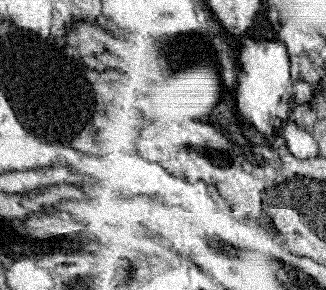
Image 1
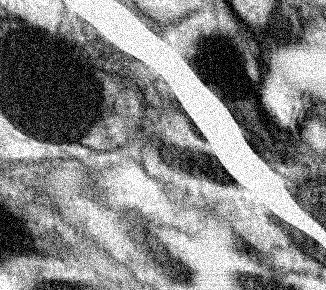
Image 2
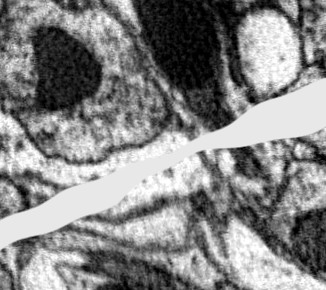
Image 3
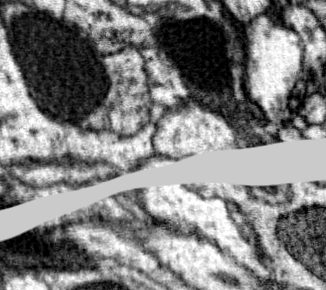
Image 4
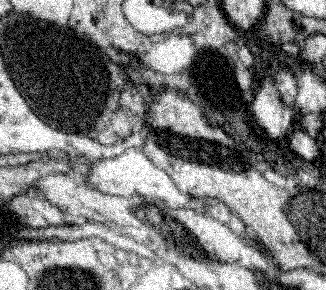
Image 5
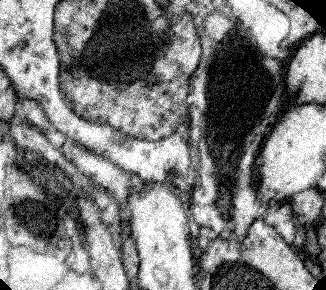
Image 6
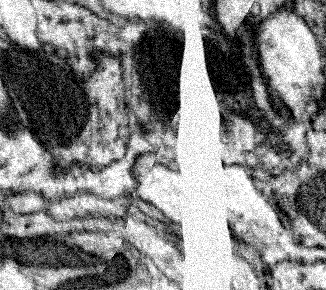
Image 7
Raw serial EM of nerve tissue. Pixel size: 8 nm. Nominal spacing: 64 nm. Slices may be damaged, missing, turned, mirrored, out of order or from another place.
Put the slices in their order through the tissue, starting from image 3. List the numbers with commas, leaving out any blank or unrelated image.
3, 6, 7, 4, 1, 2, 5

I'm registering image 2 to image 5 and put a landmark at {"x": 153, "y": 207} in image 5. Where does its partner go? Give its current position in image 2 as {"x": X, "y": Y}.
{"x": 137, "y": 223}

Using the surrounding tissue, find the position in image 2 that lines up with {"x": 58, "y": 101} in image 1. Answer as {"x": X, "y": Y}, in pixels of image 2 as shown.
{"x": 58, "y": 107}

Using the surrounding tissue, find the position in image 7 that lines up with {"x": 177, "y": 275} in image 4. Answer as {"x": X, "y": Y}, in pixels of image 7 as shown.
{"x": 166, "y": 251}

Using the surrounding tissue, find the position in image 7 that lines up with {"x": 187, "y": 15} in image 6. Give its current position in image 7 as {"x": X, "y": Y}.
{"x": 84, "y": 40}

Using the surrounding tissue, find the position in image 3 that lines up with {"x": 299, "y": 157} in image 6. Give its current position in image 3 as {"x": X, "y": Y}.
{"x": 274, "y": 61}

